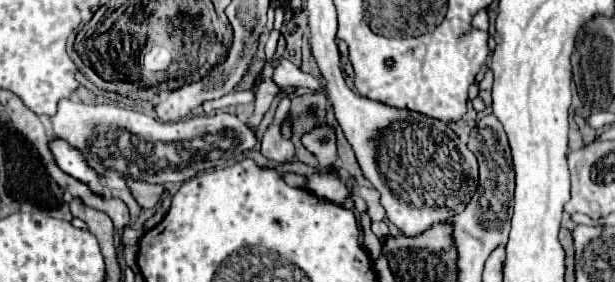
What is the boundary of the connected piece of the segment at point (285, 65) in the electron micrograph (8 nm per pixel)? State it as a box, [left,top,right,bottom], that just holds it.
[273,59,307,89]

